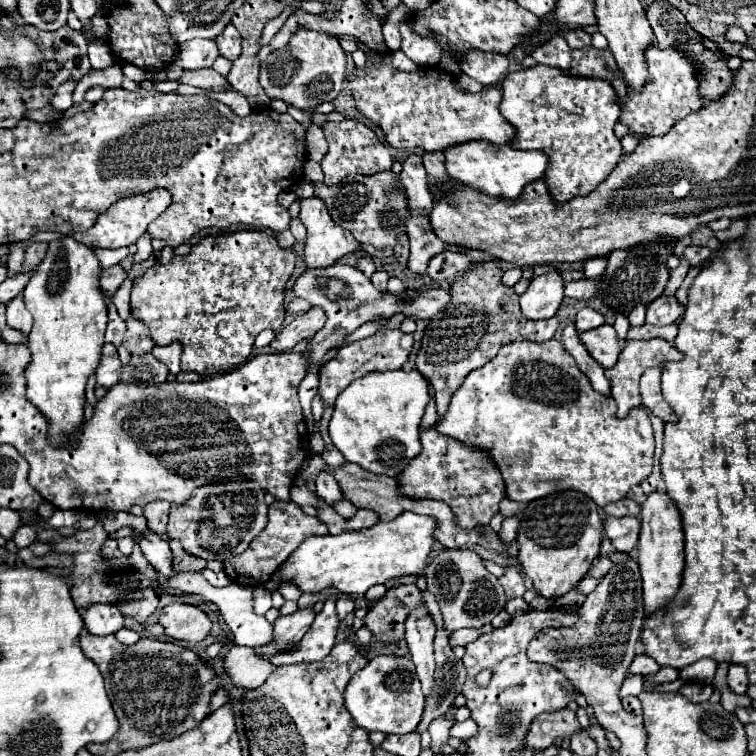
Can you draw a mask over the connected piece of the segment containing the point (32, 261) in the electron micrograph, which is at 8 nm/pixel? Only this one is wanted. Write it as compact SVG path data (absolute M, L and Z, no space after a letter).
M32 242L28 248L26 248L26 258L24 258L24 266L22 270L32 270L36 268L42 258L46 254L46 242Z

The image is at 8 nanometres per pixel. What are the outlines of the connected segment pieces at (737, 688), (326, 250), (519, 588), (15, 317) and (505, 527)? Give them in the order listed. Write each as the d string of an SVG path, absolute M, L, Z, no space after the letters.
M732 664L730 670L728 670L728 688L734 692L734 694L744 694L746 692L746 686L748 686L748 676L746 676L746 668L740 666L740 664Z
M298 198L296 202L300 204L300 222L308 230L304 244L304 262L308 268L332 266L344 254L362 250L362 244L352 232L344 230L330 218L320 198Z
M516 550L512 552L512 556L514 556L514 560L510 562L508 570L506 570L506 572L504 572L504 576L500 578L500 584L502 584L502 588L504 588L504 594L506 594L506 598L508 598L508 600L512 600L512 598L516 598L516 596L522 596L522 594L526 592L524 580L522 580L522 576L520 576L520 572L518 572Z
M18 294L16 298L12 298L6 304L6 320L8 320L8 326L10 328L20 330L24 334L30 332L30 328L32 328L32 314L28 314L28 310L24 306L22 294Z
M508 516L504 518L502 522L502 528L500 528L500 538L510 544L516 540L516 532L518 532L518 516Z

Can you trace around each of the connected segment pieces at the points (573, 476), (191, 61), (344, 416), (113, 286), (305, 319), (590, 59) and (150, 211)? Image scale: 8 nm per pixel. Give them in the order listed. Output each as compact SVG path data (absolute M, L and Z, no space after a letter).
M520 338L506 344L486 366L466 376L464 384L452 394L448 412L436 422L436 430L462 444L488 450L504 476L510 500L530 502L552 492L578 490L598 506L606 506L622 500L630 488L648 478L654 456L654 434L646 410L636 406L624 418L617 418L616 412L614 399L592 390L588 378L558 340L536 344Z
M194 38L190 42L180 44L176 54L176 64L184 70L208 68L218 56L218 46L210 38Z
M418 370L369 373L354 380L336 398L328 428L330 438L348 462L358 464L372 474L396 478L408 466L410 458L420 454L418 424L430 398L430 384Z
M116 264L116 266L110 266L110 268L106 268L106 270L102 272L102 276L100 276L100 286L102 286L106 292L114 294L114 292L120 288L120 284L124 282L124 278L126 278L126 270L124 270L120 264Z
M318 306L310 308L306 314L302 316L296 316L290 324L286 324L278 334L276 338L270 342L272 348L276 348L278 352L286 352L290 348L294 348L294 344L306 340L306 338L312 338L318 330L324 328L326 322L326 314L323 310L320 310Z
M588 46L582 50L572 50L572 66L568 72L574 76L596 76L596 78L612 80L618 68L610 50L600 52Z
M156 188L152 192L140 194L140 196L128 196L118 202L114 202L108 212L100 214L96 224L84 232L70 232L68 236L78 238L78 242L90 246L90 248L120 248L120 246L130 246L134 244L148 228L148 222L152 222L158 214L162 214L170 206L172 198L168 190Z

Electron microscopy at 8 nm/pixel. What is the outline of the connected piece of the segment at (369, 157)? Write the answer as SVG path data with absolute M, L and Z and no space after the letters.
M344 120L344 122L324 122L322 124L324 136L328 140L328 152L320 160L322 172L326 176L324 184L336 184L348 174L374 174L380 170L390 170L392 156L376 136L376 132L364 126L358 120Z

